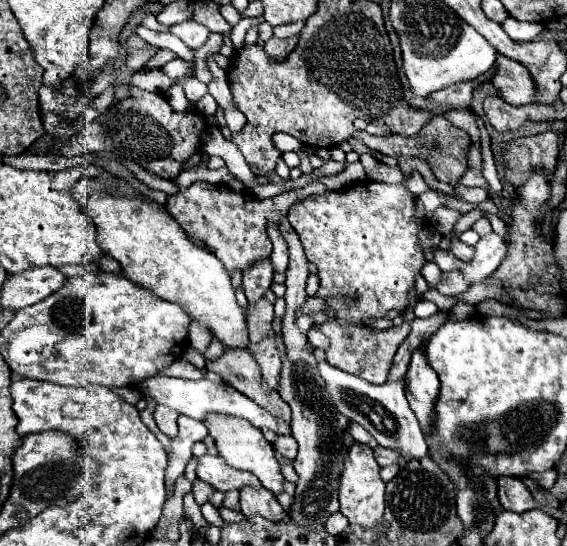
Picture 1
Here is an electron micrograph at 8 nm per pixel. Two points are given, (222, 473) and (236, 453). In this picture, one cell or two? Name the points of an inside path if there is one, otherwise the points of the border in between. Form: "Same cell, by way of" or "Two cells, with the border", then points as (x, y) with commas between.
Two cells, with the border (218, 455), (222, 456), (222, 458), (226, 460), (226, 462), (230, 466), (239, 468), (240, 470), (251, 472), (260, 481), (261, 487)

